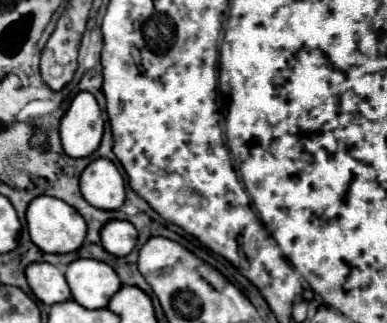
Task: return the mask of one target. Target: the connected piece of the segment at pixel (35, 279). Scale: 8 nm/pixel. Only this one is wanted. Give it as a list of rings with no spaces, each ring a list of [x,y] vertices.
[[[35,262],[25,268],[27,282],[33,290],[33,294],[47,306],[71,300],[69,286],[65,282],[63,272],[47,262]]]

